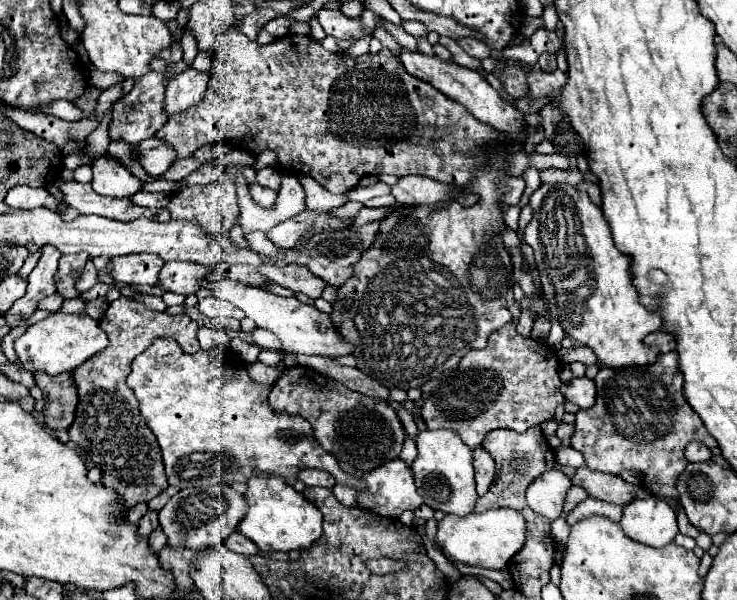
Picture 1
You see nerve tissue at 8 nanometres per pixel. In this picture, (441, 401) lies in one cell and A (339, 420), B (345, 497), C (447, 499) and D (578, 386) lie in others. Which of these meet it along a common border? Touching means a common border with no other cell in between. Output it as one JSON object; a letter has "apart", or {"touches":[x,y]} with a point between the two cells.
{"A":"apart","B":"apart","C":{"touches":[454,434]},"D":{"touches":[561,391]}}

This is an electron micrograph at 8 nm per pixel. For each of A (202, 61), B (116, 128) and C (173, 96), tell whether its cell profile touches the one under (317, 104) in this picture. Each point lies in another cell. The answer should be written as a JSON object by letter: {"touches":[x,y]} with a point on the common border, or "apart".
{"A":{"touches":[211,62]},"B":{"touches":[163,125]},"C":{"touches":[198,101]}}

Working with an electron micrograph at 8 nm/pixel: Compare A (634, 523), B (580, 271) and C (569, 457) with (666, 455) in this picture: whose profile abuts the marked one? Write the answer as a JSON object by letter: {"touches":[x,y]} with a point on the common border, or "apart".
{"A":{"touches":[658,497]},"B":{"touches":[631,366]},"C":{"touches":[579,452]}}

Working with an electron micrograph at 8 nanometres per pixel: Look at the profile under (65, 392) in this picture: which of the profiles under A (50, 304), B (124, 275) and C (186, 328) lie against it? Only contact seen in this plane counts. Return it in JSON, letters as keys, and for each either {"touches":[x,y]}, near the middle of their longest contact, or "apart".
{"A":"apart","B":"apart","C":{"touches":[77,402]}}

